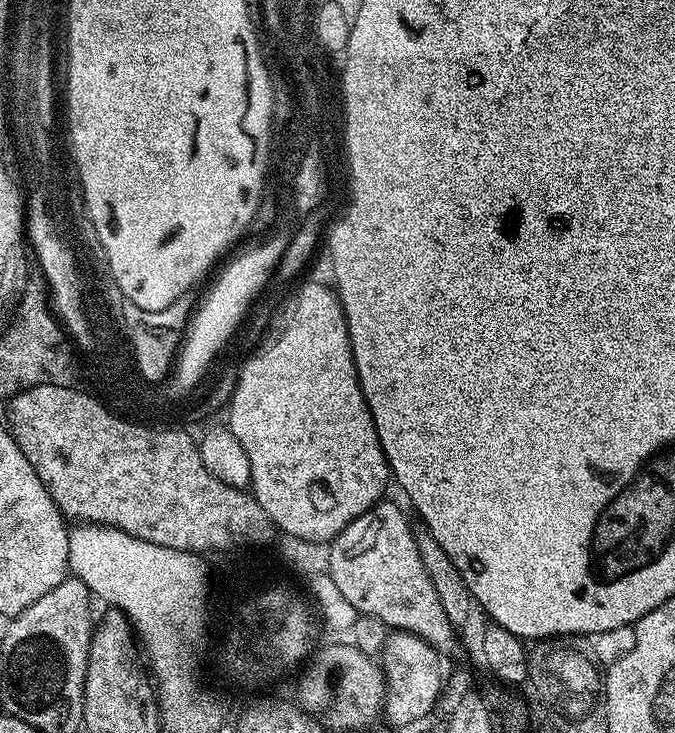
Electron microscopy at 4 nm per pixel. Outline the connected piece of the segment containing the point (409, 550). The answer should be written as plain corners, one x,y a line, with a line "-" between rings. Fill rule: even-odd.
385,498
379,504
374,505
370,510
366,510
366,514
362,514
358,518
354,518
354,522
350,522
350,526
343,528
336,539
331,541
328,552
328,565
326,571
331,576
334,586
338,586
338,590
342,590
342,598
346,598
346,602
350,602
350,606
354,606
362,616
372,616
375,619
380,619
386,624
389,629
399,630
401,632
413,632
415,636
421,636
427,644
432,645
437,650
445,650
452,644
452,633
454,627
447,620
446,610
442,608
441,599
438,598
438,593
434,590
434,585
430,580
430,575
426,572
426,566
423,565
422,558
419,556
418,542
416,541
417,533
412,530
412,524
404,517
404,512
396,504
391,504
391,499

